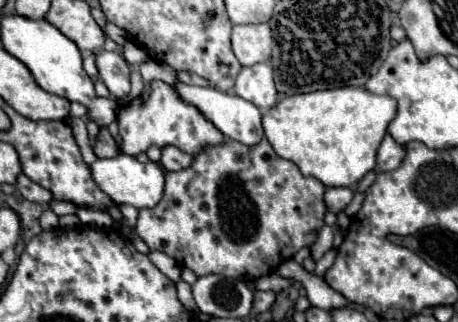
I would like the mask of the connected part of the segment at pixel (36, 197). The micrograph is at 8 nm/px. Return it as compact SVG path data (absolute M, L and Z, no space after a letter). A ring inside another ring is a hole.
M20 174L18 176L18 182L16 182L16 190L30 202L36 202L36 204L42 204L46 206L50 200L52 200L52 192L50 190L44 190L42 186L38 186L36 182L32 182L28 176Z

